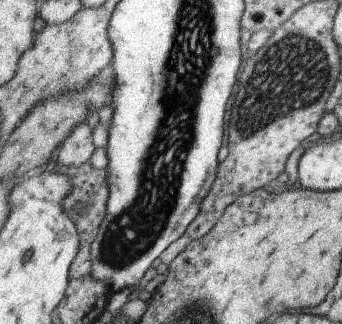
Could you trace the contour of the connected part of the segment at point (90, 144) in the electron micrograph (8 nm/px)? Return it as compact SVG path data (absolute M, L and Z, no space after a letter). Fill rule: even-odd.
M86 121L81 122L77 128L73 128L69 138L56 152L53 163L68 168L69 166L83 166L85 162L91 160L91 156L95 152L92 131Z

